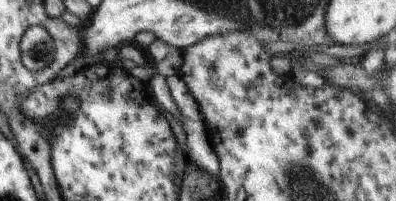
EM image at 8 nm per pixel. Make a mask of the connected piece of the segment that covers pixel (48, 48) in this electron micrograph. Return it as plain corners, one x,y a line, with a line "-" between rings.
29,25
24,30
18,47
20,61
27,70
40,71
54,59
54,42
45,27

